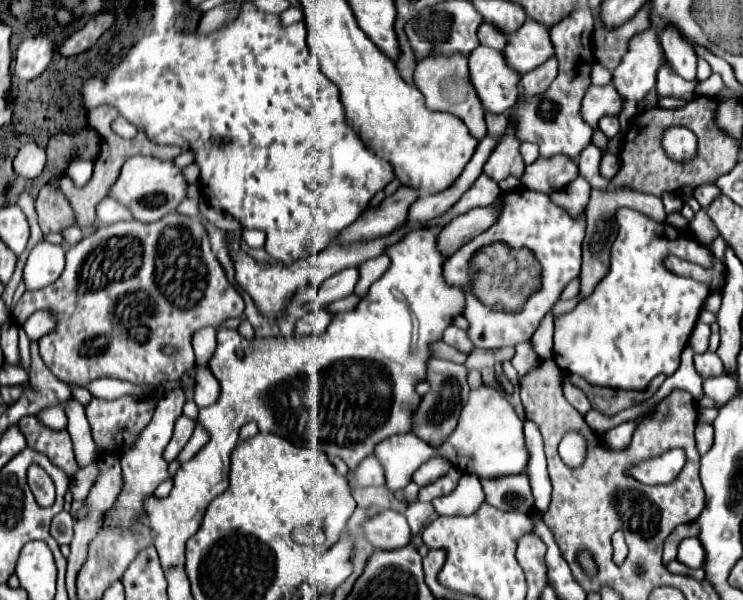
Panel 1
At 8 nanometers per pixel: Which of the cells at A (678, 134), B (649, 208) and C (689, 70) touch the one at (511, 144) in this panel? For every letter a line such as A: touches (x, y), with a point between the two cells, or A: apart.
A: apart
B: apart
C: apart

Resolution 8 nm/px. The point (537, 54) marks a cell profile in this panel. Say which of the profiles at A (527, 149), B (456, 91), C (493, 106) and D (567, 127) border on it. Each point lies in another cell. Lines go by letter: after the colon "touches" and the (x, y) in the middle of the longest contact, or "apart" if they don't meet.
A: apart
B: apart
C: touches (507, 64)
D: touches (550, 40)

